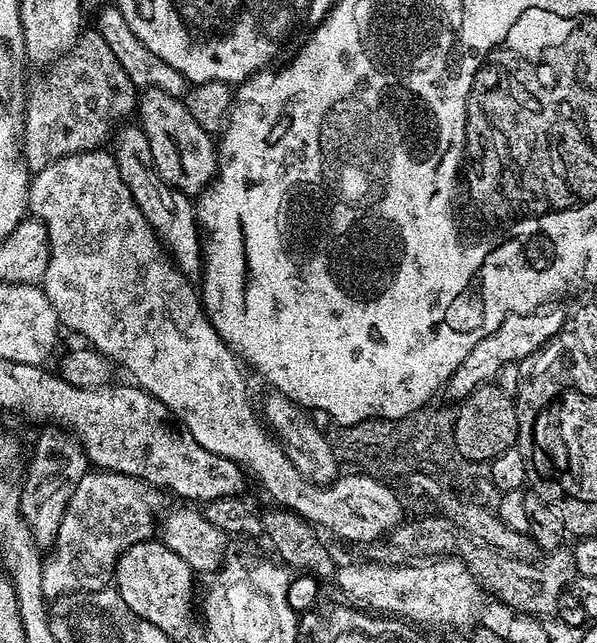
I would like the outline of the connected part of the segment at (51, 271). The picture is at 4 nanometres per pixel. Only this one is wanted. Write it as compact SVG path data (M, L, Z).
M97 150L94 152L70 154L64 158L58 158L54 162L50 162L50 166L46 166L41 172L35 173L28 185L28 212L35 219L44 223L48 231L50 262L46 266L46 274L42 281L42 287L46 298L50 298L50 306L54 306L57 321L63 327L65 324L70 331L77 332L80 336L85 336L88 339L85 341L91 347L98 349L103 356L107 356L109 360L115 362L119 367L121 364L133 376L129 377L139 387L150 393L154 398L158 398L158 402L162 402L171 410L172 415L183 424L187 432L194 434L194 442L198 442L200 446L206 446L206 450L210 450L212 454L218 454L222 458L230 458L235 464L239 464L245 473L252 475L253 472L260 479L261 486L268 491L269 498L272 499L272 502L279 505L279 507L289 508L292 512L297 512L302 519L308 521L309 524L315 526L317 529L323 530L325 533L333 532L334 535L341 536L342 539L349 540L352 544L368 544L371 540L378 539L379 536L387 537L393 528L398 527L402 523L399 498L382 481L375 480L372 474L364 474L368 476L347 476L347 474L344 474L334 481L333 484L315 484L306 478L302 478L302 474L298 474L298 470L294 470L294 462L290 462L290 458L280 446L280 441L269 435L265 425L262 423L261 417L258 415L257 409L255 412L252 409L251 402L248 401L248 384L244 381L245 369L242 367L241 361L238 359L236 353L232 351L230 345L216 333L216 328L212 325L209 313L206 311L197 289L195 292L192 289L191 284L193 283L189 280L189 277L183 276L179 268L172 263L164 245L156 237L156 231L148 225L146 218L142 214L142 210L138 210L138 206L134 202L134 198L130 194L126 182L122 182L122 174L118 174L116 158L111 151Z

